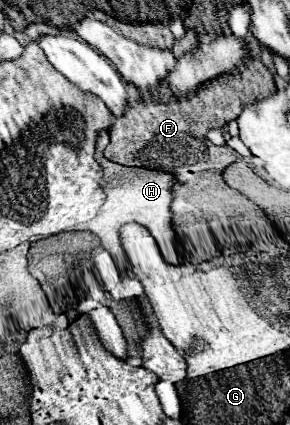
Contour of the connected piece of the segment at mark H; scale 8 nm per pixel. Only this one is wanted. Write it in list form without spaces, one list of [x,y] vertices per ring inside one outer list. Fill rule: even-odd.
[[[107,130],[99,133],[96,142],[96,160],[104,170],[104,180],[102,186],[106,190],[106,202],[100,206],[98,214],[94,216],[94,220],[84,224],[84,230],[94,232],[100,240],[102,246],[112,254],[116,266],[126,272],[128,262],[120,244],[120,228],[128,222],[138,222],[142,226],[146,226],[150,230],[150,234],[156,238],[158,248],[164,256],[166,262],[170,264],[182,264],[182,256],[178,252],[178,244],[176,244],[176,232],[172,228],[172,188],[178,184],[176,176],[170,172],[162,172],[162,170],[150,170],[150,168],[128,168],[128,166],[120,166],[116,162],[110,162],[104,158],[103,150],[110,143],[110,136]],[[122,180],[128,180],[122,184]]]

